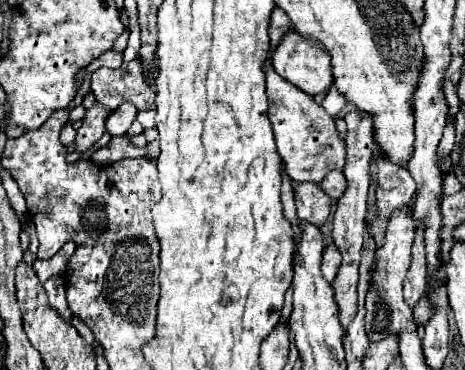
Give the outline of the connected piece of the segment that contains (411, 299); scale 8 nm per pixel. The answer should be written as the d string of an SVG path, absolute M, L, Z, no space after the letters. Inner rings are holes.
M419 225L417 227L417 233L415 233L415 243L413 243L413 259L411 259L411 267L409 267L409 273L405 277L405 303L413 309L419 299L423 297L425 293L425 245L423 245L423 227Z

